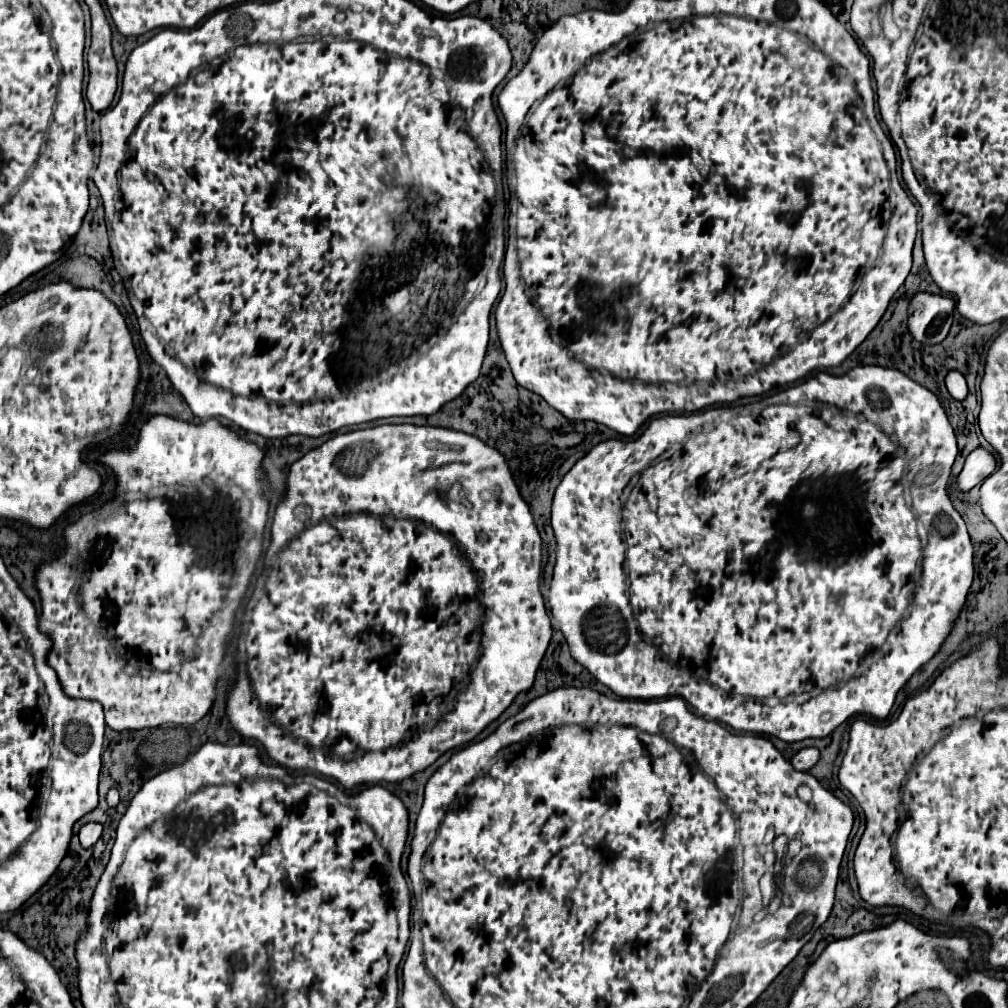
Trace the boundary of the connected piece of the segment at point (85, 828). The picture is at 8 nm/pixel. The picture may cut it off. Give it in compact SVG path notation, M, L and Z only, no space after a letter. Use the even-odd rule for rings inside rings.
M86 823L86 825L82 825L82 829L78 833L80 845L84 849L90 849L90 847L96 845L96 841L100 839L100 835L102 835L102 825L100 823Z

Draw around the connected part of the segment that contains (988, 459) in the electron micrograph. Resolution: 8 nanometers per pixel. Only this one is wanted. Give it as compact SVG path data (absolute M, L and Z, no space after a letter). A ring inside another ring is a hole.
M978 447L978 449L974 449L974 451L966 457L964 469L962 469L960 477L958 477L958 487L960 487L962 491L970 491L974 485L982 483L982 481L984 481L986 477L990 477L994 471L996 471L996 461L994 461L994 457L992 457L986 449Z

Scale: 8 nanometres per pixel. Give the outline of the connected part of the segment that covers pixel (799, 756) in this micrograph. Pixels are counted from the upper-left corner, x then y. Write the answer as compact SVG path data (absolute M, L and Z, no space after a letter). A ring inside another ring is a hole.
M808 747L808 749L798 751L798 753L790 759L790 763L792 763L792 767L794 767L796 771L810 771L810 769L816 765L816 761L818 761L818 759L820 759L818 749Z

